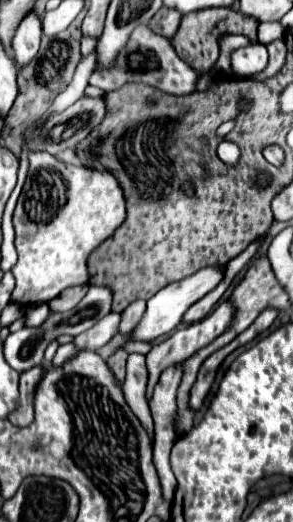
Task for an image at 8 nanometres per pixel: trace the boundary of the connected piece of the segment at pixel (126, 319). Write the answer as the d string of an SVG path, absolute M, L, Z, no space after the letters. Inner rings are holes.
M137 300L131 302L123 312L121 312L121 322L119 322L119 334L129 334L129 330L133 330L133 326L141 320L141 314L145 312L145 302Z

